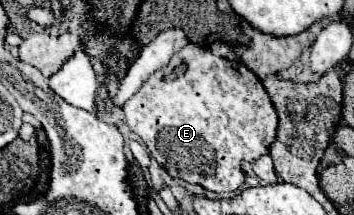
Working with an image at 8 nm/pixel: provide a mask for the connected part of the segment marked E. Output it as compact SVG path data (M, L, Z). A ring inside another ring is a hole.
M189 43L189 45L183 49L183 53L185 53L185 59L187 59L187 61L185 61L185 67L187 67L185 73L179 75L177 79L149 79L149 81L145 81L145 83L141 85L141 89L139 89L131 99L125 101L125 105L123 105L125 121L127 121L129 129L131 129L133 133L137 133L137 135L145 141L145 145L147 145L149 151L151 151L151 155L159 161L161 167L165 167L165 169L169 171L169 175L179 177L179 179L183 179L183 181L187 181L187 183L203 185L205 189L215 191L215 193L229 193L229 191L235 191L235 189L239 189L241 183L243 183L243 173L241 173L241 167L239 167L241 161L253 161L253 159L257 159L257 157L269 153L269 147L271 147L271 143L273 143L273 139L275 139L277 113L275 113L275 109L273 109L273 105L271 105L271 99L269 99L265 87L261 85L261 81L255 77L253 71L247 71L247 67L245 67L241 61L229 61L229 59L223 59L223 57L215 57L207 47L201 47L201 45L195 45L195 43Z

